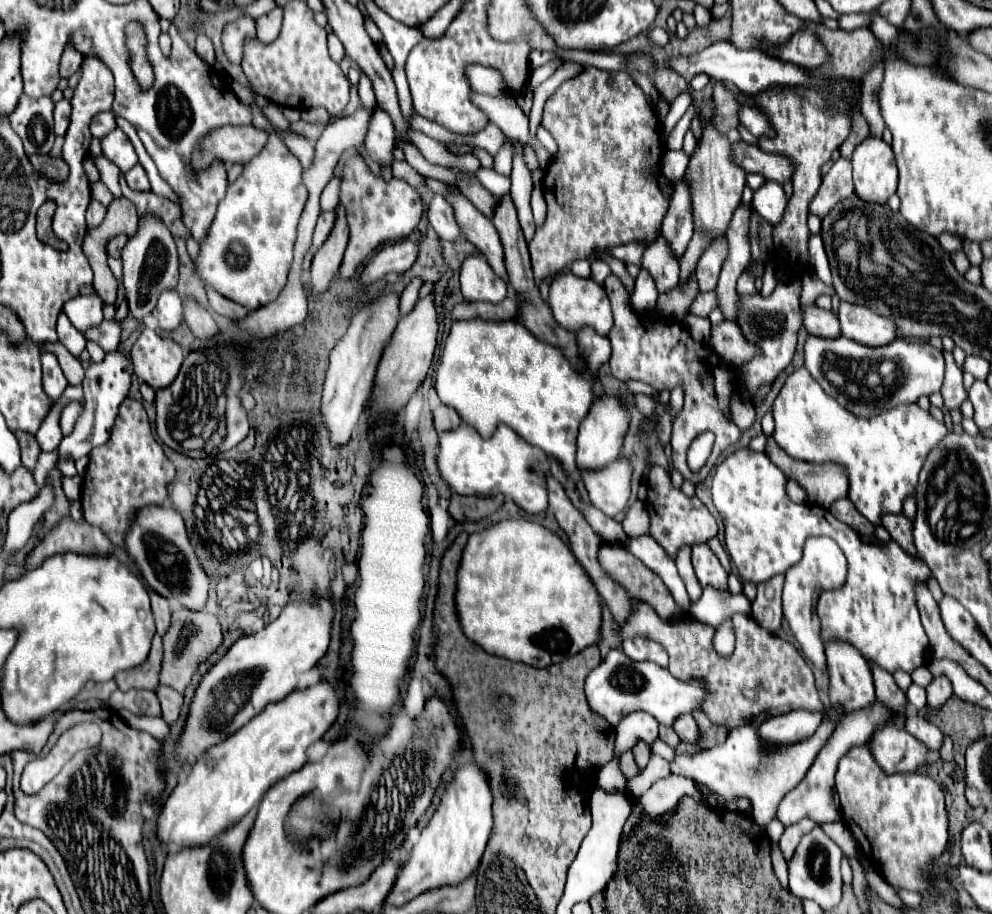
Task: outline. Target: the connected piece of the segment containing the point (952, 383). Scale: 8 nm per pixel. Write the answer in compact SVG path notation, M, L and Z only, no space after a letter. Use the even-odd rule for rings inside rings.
M944 351L943 356L948 363L948 373L946 373L946 379L944 379L942 397L944 397L944 407L948 411L952 411L952 409L958 409L962 405L962 401L968 397L968 393L962 387L962 371L956 367L952 353Z

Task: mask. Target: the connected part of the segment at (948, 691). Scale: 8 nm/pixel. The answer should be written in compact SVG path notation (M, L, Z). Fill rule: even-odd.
M946 675L934 677L932 683L926 687L926 693L930 707L942 707L942 703L952 697L952 683Z

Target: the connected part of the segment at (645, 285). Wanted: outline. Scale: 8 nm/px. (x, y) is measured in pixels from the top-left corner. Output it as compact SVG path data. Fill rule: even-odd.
M640 273L636 277L636 285L634 285L634 293L632 293L632 305L636 311L644 313L644 311L654 311L656 307L656 299L658 299L658 291L656 285L650 277L650 273Z

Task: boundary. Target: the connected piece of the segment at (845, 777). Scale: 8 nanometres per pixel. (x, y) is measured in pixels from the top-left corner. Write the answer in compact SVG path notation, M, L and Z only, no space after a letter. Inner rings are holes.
M860 745L840 759L836 791L846 827L894 889L930 895L942 893L936 885L934 869L936 859L948 845L948 813L938 783L920 773L886 773L878 767L868 745Z

